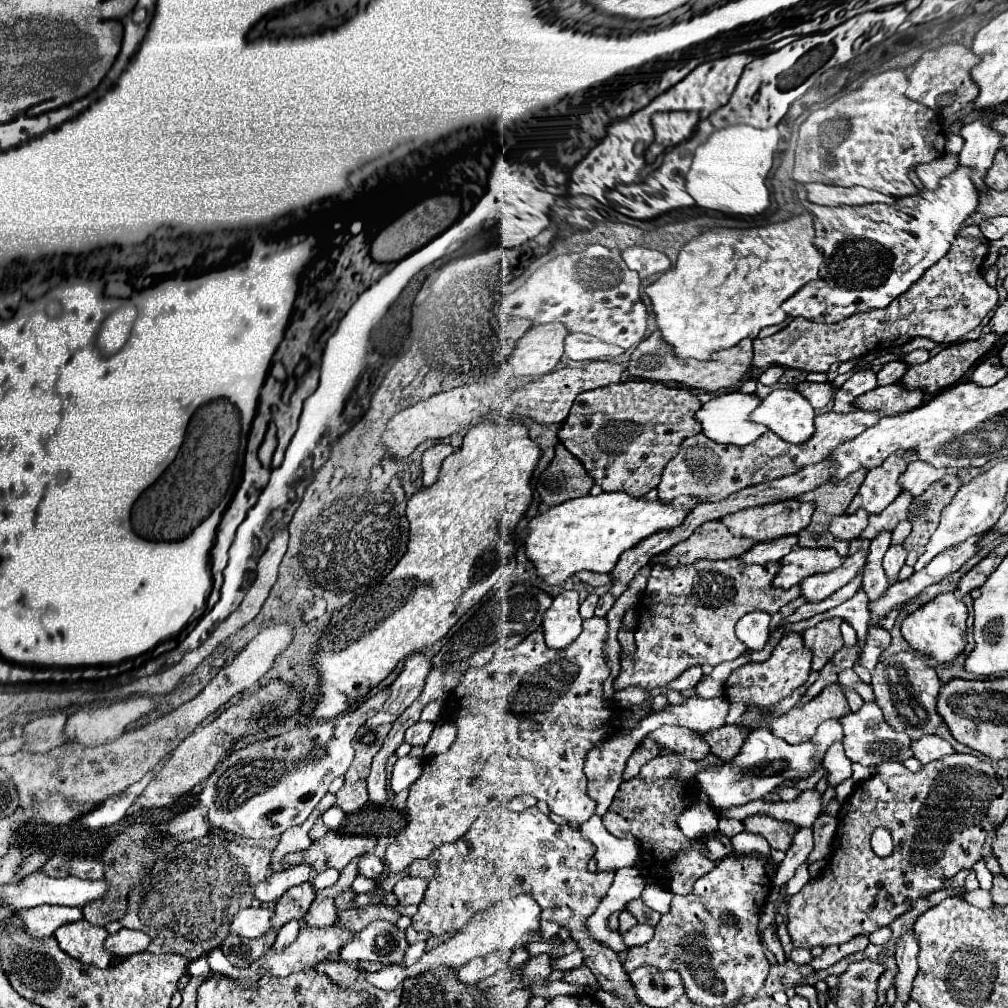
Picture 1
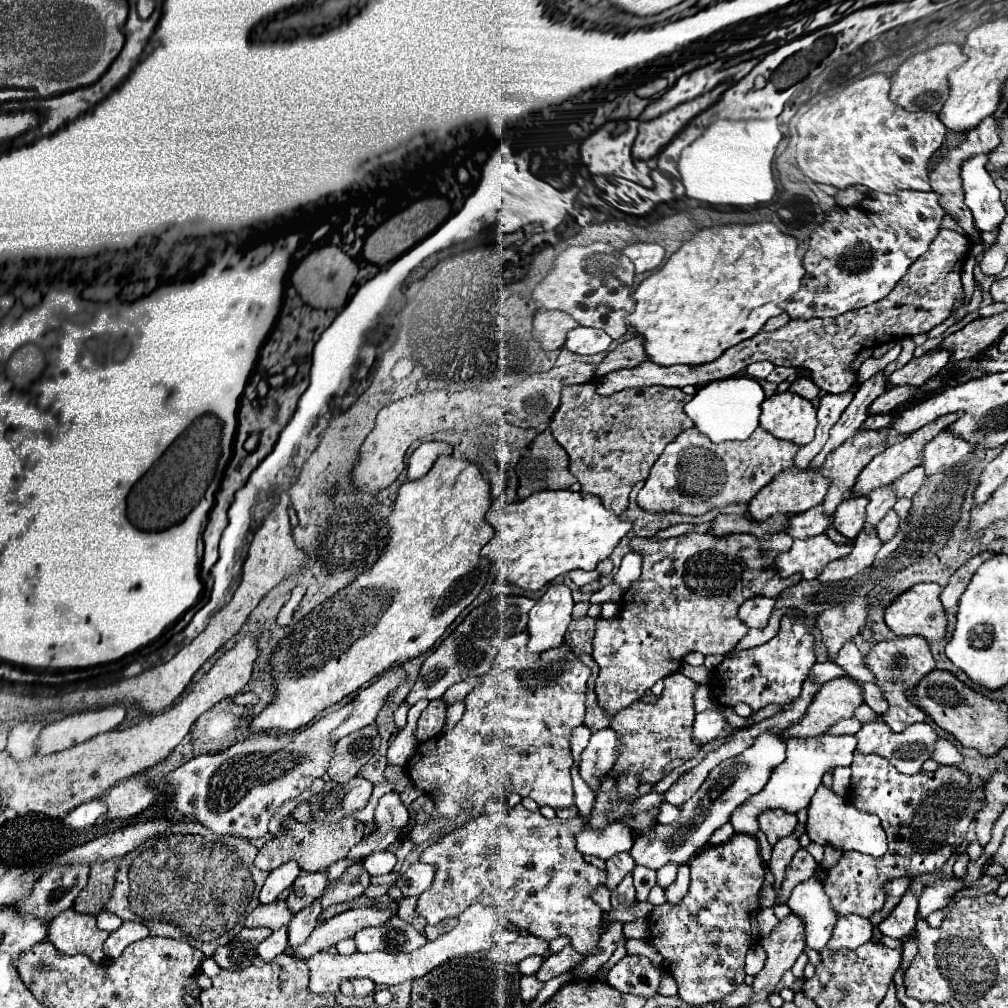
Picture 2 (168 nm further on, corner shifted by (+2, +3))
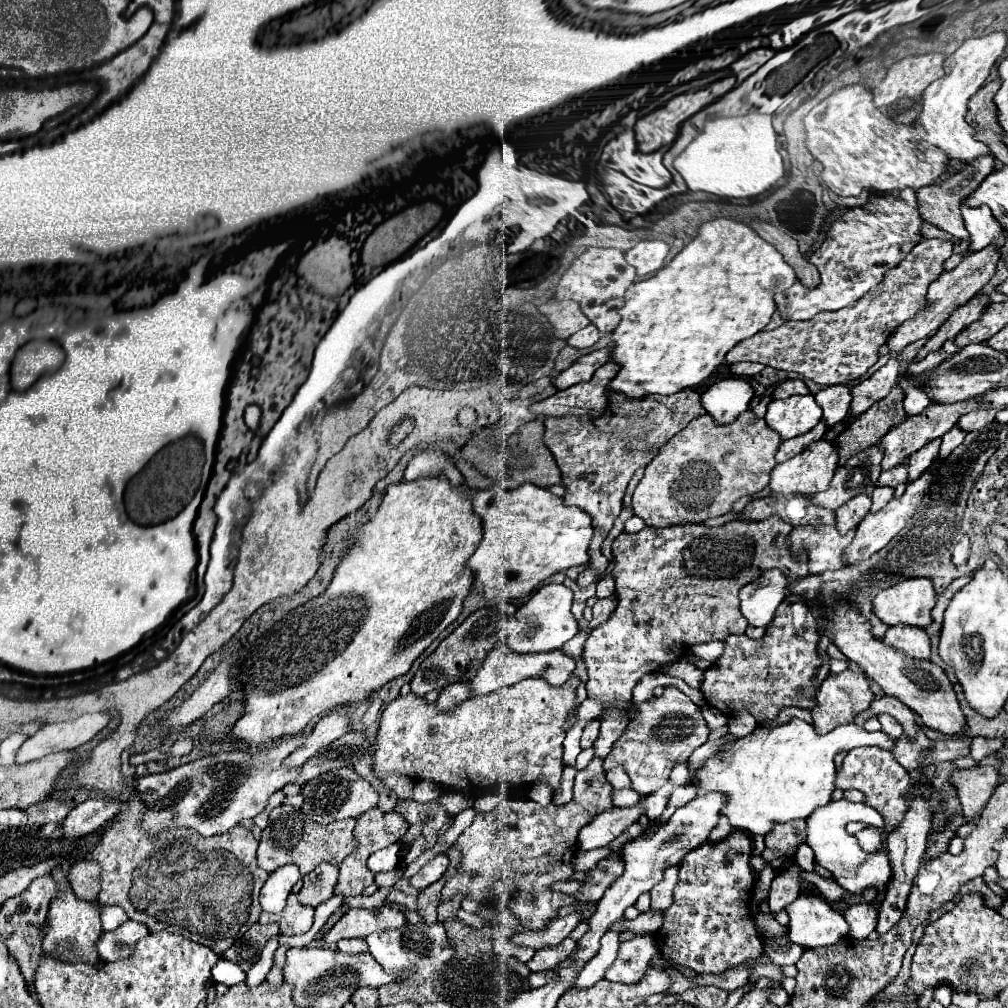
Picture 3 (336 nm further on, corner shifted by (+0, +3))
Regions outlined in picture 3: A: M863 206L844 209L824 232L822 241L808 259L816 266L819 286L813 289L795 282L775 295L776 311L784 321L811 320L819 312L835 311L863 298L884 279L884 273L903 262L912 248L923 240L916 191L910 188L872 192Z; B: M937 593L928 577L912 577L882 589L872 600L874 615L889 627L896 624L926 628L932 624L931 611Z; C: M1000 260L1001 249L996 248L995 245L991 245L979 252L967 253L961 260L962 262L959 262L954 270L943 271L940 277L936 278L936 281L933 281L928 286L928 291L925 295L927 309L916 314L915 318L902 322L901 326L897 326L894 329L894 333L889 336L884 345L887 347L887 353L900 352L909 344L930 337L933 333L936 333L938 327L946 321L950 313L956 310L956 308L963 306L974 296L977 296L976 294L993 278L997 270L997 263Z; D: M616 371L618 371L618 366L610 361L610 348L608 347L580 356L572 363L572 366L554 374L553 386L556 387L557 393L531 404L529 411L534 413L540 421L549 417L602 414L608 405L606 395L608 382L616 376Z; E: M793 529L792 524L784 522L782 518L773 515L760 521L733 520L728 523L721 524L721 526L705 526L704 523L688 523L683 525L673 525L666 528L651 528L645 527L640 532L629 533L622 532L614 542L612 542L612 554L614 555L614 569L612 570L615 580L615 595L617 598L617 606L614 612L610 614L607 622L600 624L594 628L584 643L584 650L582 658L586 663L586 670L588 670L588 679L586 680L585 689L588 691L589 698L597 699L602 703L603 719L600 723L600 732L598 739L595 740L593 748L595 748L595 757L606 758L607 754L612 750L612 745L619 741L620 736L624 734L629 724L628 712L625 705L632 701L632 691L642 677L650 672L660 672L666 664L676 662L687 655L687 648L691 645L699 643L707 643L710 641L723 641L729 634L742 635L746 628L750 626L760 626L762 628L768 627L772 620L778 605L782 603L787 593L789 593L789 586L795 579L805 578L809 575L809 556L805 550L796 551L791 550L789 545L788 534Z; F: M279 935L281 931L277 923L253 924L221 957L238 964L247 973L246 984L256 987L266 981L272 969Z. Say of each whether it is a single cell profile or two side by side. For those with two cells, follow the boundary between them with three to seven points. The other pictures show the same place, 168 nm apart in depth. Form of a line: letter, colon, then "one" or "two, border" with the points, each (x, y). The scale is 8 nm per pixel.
A: one
B: one
C: one
D: two, border (609, 361), (606, 361), (585, 381), (578, 381), (557, 391)
E: two, border (792, 581), (779, 567), (768, 568), (749, 581), (738, 592), (738, 608), (748, 625)
F: two, border (277, 936), (272, 935), (265, 942), (259, 957), (247, 972)

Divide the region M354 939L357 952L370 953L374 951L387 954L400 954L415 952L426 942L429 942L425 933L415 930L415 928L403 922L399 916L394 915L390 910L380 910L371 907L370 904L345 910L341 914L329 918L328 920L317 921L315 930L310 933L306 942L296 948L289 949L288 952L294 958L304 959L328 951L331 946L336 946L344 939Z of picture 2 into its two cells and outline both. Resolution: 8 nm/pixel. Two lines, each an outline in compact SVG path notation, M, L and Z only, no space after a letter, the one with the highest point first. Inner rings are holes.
M370 904L345 910L328 920L317 921L315 930L310 933L306 942L288 952L294 958L304 959L328 951L344 939L353 938L363 928L380 926L394 916L390 910L380 910Z
M397 915L380 926L363 928L353 939L357 952L378 951L387 954L415 952L429 942L425 933L415 930Z

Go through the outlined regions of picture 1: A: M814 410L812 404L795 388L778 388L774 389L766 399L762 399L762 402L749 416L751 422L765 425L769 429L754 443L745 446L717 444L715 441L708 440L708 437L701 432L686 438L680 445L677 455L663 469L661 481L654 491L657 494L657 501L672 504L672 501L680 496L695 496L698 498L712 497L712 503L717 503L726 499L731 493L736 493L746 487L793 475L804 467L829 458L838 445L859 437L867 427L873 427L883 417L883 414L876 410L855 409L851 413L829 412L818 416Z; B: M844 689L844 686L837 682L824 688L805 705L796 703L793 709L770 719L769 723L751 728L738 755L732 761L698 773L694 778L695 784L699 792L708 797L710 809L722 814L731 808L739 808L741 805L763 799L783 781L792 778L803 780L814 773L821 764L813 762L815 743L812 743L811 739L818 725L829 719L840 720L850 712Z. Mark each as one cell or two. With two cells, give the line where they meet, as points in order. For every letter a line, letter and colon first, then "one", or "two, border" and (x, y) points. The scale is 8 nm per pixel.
A: two, border (817, 416), (813, 421), (814, 432), (805, 441), (798, 444), (781, 439), (769, 430)
B: two, border (769, 723), (768, 727), (778, 737), (783, 738), (787, 742), (810, 741)

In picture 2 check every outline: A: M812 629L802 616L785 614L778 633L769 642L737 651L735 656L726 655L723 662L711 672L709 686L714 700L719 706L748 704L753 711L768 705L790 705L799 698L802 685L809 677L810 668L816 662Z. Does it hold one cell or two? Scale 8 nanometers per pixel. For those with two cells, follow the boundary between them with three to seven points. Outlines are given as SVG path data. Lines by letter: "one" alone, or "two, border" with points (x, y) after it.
A: one

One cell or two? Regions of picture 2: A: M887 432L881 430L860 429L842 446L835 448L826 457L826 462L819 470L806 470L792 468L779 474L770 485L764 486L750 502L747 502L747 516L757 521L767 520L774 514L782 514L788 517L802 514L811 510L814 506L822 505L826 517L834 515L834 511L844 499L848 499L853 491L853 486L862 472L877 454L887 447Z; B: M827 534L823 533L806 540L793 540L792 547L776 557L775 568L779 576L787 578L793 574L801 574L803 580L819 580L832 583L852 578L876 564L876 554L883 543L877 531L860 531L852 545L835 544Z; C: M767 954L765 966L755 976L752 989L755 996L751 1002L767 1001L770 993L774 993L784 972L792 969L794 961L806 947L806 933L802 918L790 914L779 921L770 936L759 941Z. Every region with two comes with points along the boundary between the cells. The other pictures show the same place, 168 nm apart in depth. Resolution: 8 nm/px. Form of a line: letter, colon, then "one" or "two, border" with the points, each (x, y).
A: two, border (819, 470), (819, 473), (828, 481), (828, 489), (821, 504)
B: two, border (852, 545), (846, 555), (830, 561), (817, 575), (817, 578)
C: one

